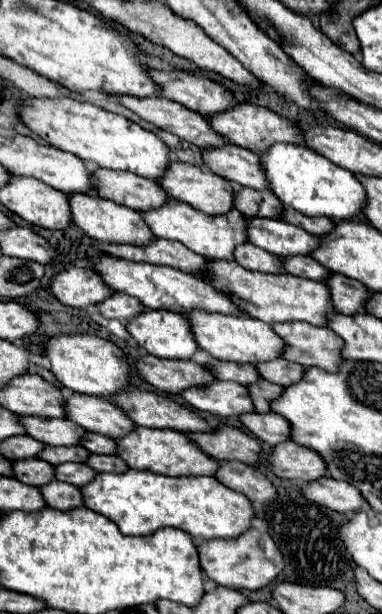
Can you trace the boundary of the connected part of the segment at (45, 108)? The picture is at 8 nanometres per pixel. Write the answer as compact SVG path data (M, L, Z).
M26 98L20 108L20 118L24 118L24 124L48 144L72 152L84 162L94 162L100 168L128 170L144 178L160 180L172 164L170 146L166 146L166 142L162 142L154 132L86 102L76 102L72 98Z

